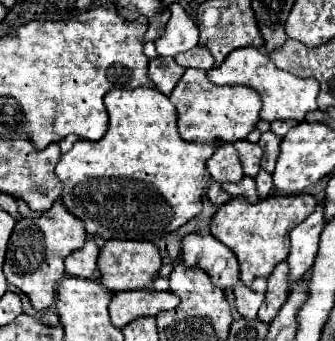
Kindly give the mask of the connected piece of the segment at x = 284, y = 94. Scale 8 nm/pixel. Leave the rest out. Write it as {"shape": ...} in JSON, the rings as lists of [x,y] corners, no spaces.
{"shape":[[[255,47],[235,49],[235,53],[227,55],[227,61],[223,61],[223,65],[209,69],[207,77],[215,85],[245,85],[245,87],[255,89],[263,99],[263,109],[261,109],[263,121],[275,121],[275,119],[303,121],[305,113],[317,109],[319,81],[301,79],[301,77],[291,75],[289,71],[275,67],[275,63],[269,59],[269,55]]]}

